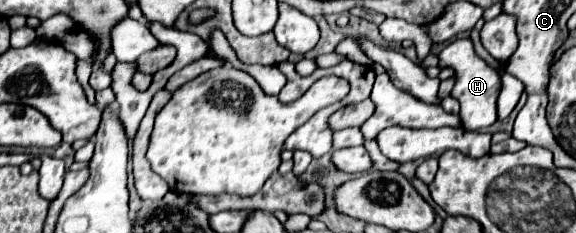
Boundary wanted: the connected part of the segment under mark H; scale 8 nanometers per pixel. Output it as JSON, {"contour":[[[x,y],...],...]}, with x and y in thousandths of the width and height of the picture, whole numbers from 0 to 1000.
{"contour":[[[816,159],[781,176],[760,227],[760,253],[764,253],[764,296],[771,296],[771,288],[788,296],[792,356],[788,356],[788,382],[785,382],[785,416],[799,433],[799,459],[802,459],[799,502],[802,502],[806,554],[830,562],[830,554],[851,545],[865,511],[861,502],[861,425],[865,425],[865,399],[868,399],[868,373],[872,373],[868,305],[826,227]]]}

